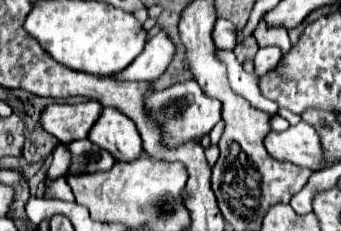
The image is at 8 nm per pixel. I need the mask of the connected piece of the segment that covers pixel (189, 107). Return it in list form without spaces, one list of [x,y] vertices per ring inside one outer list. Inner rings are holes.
[[[192,80],[182,82],[182,84],[174,84],[162,92],[152,92],[146,98],[146,106],[148,106],[150,114],[162,124],[164,142],[168,146],[176,146],[176,144],[186,142],[186,140],[202,138],[222,118],[222,104],[216,98],[206,96],[202,92],[202,88]]]

